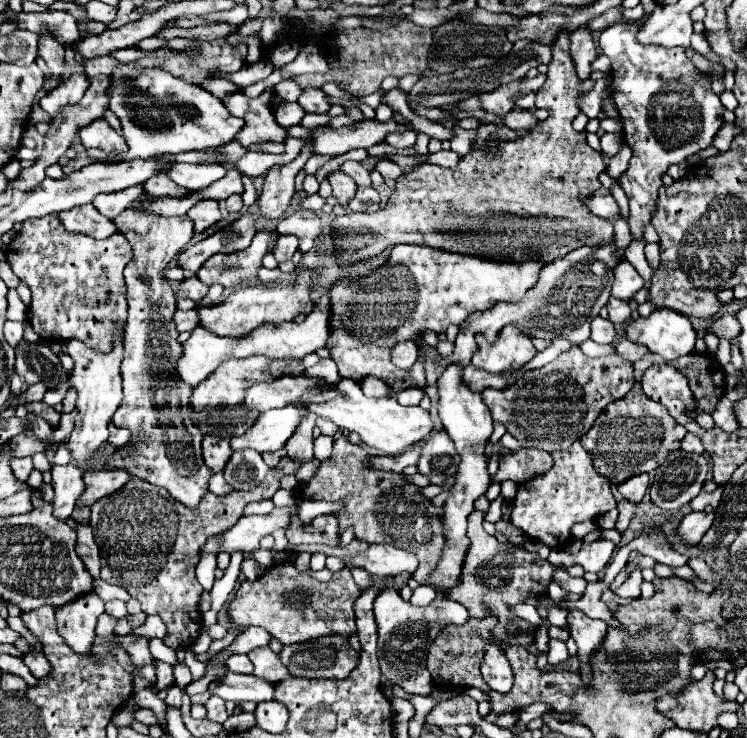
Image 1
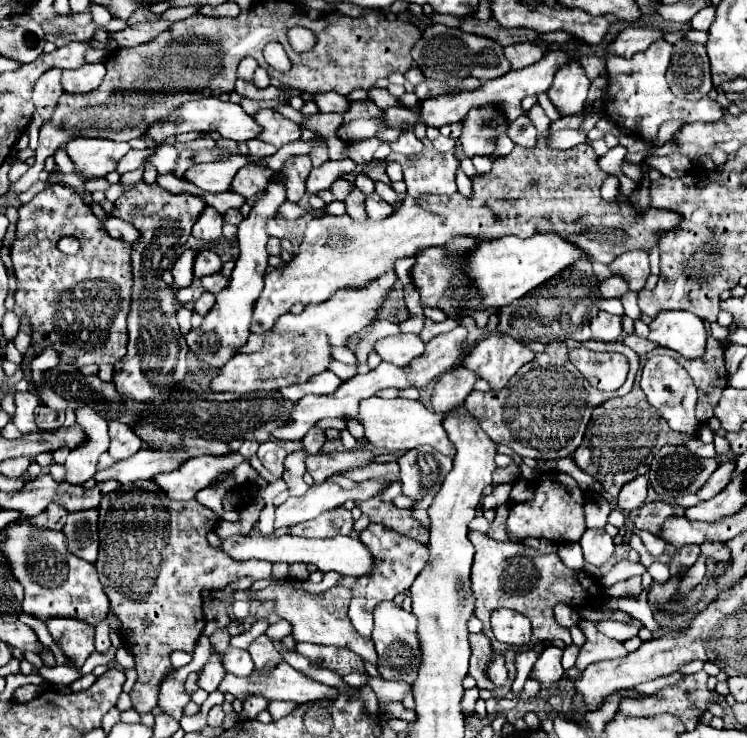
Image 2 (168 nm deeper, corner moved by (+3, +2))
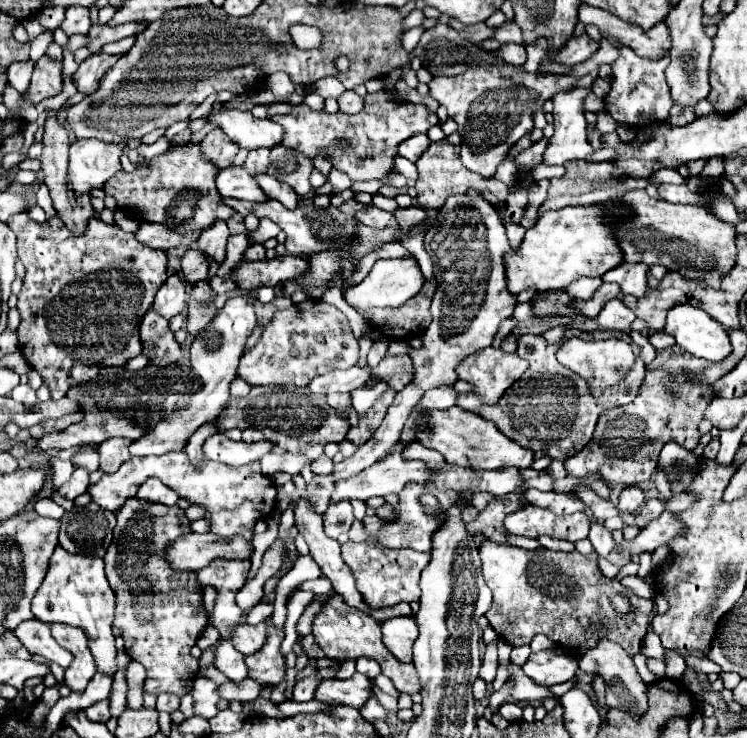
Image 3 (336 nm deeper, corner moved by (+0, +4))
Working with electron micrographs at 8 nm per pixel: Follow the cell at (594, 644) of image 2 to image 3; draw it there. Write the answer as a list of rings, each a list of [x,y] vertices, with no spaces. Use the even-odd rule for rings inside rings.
[[[601,638],[595,648],[589,648],[579,658],[579,666],[587,674],[601,674],[605,678],[605,682],[607,682],[607,706],[609,708],[621,708],[625,712],[633,712],[635,718],[647,710],[647,696],[645,696],[647,686],[641,680],[641,676],[637,674],[637,668],[633,664],[631,656],[619,644],[615,644],[607,638]]]

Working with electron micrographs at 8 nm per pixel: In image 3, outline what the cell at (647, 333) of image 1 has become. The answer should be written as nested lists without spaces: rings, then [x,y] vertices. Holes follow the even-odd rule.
[[[679,304],[671,308],[667,312],[663,330],[671,334],[683,350],[697,358],[719,362],[731,352],[727,330],[709,318],[707,312],[691,304]]]

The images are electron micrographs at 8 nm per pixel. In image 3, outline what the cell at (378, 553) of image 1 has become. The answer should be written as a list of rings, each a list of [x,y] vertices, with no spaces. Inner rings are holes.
[[[191,532],[187,536],[179,536],[167,546],[167,560],[173,570],[201,570],[215,558],[245,560],[251,558],[251,554],[253,544],[245,542],[241,536],[225,542],[215,542],[213,532]]]

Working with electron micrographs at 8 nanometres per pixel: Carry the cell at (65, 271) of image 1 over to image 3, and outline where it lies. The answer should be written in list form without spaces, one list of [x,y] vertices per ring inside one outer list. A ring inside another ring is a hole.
[[[21,212],[21,214],[15,214],[15,216],[11,216],[11,220],[7,222],[7,224],[9,224],[9,228],[11,228],[11,230],[15,232],[15,236],[17,236],[17,250],[19,250],[19,260],[21,260],[21,262],[23,262],[23,266],[25,266],[23,288],[21,288],[21,292],[19,292],[19,302],[17,302],[17,310],[19,310],[19,314],[21,314],[21,324],[19,324],[19,328],[17,328],[17,334],[19,334],[19,350],[23,352],[23,356],[27,358],[27,362],[29,362],[29,364],[31,364],[31,366],[33,366],[33,368],[35,368],[35,370],[37,370],[37,372],[43,376],[43,380],[45,380],[45,382],[51,386],[51,398],[53,398],[53,400],[59,400],[59,398],[63,398],[63,396],[65,396],[65,392],[67,392],[67,388],[69,388],[69,386],[93,380],[93,378],[97,376],[97,372],[99,372],[99,368],[101,368],[101,366],[121,366],[121,364],[125,364],[129,358],[135,358],[135,356],[139,356],[139,354],[141,354],[141,342],[139,342],[139,324],[141,324],[141,318],[143,318],[143,314],[145,314],[145,312],[149,310],[149,306],[153,304],[153,298],[155,298],[155,294],[157,294],[159,286],[161,286],[161,284],[167,280],[167,274],[165,274],[167,256],[165,256],[165,252],[163,252],[163,250],[153,250],[153,248],[149,248],[149,246],[143,246],[143,244],[139,244],[139,242],[135,240],[135,236],[133,236],[133,234],[129,234],[129,232],[123,232],[123,230],[121,230],[121,228],[117,228],[115,224],[107,224],[107,222],[99,220],[95,214],[93,214],[93,216],[91,216],[91,220],[87,222],[87,228],[85,228],[83,236],[79,236],[79,238],[77,238],[77,236],[75,236],[75,234],[73,234],[73,232],[71,232],[71,230],[65,226],[65,224],[63,224],[63,220],[59,220],[59,214],[55,214],[55,216],[53,216],[53,218],[49,218],[49,220],[45,220],[43,224],[41,224],[41,222],[35,222],[35,220],[31,220],[31,222],[29,222],[29,220],[31,220],[31,218],[29,218],[27,214],[23,214],[23,212]],[[17,220],[27,220],[27,226],[29,226],[29,228],[27,228],[27,226],[25,226],[25,228],[19,228],[19,226],[23,226],[23,224],[17,224]],[[69,238],[73,238],[73,240],[77,238],[77,242],[81,242],[81,246],[83,246],[83,248],[85,248],[85,252],[89,254],[89,258],[87,258],[85,262],[83,262],[83,260],[71,260],[71,254],[63,254],[63,252],[61,252],[61,250],[63,250],[63,242],[65,242],[65,240],[69,240]]]

